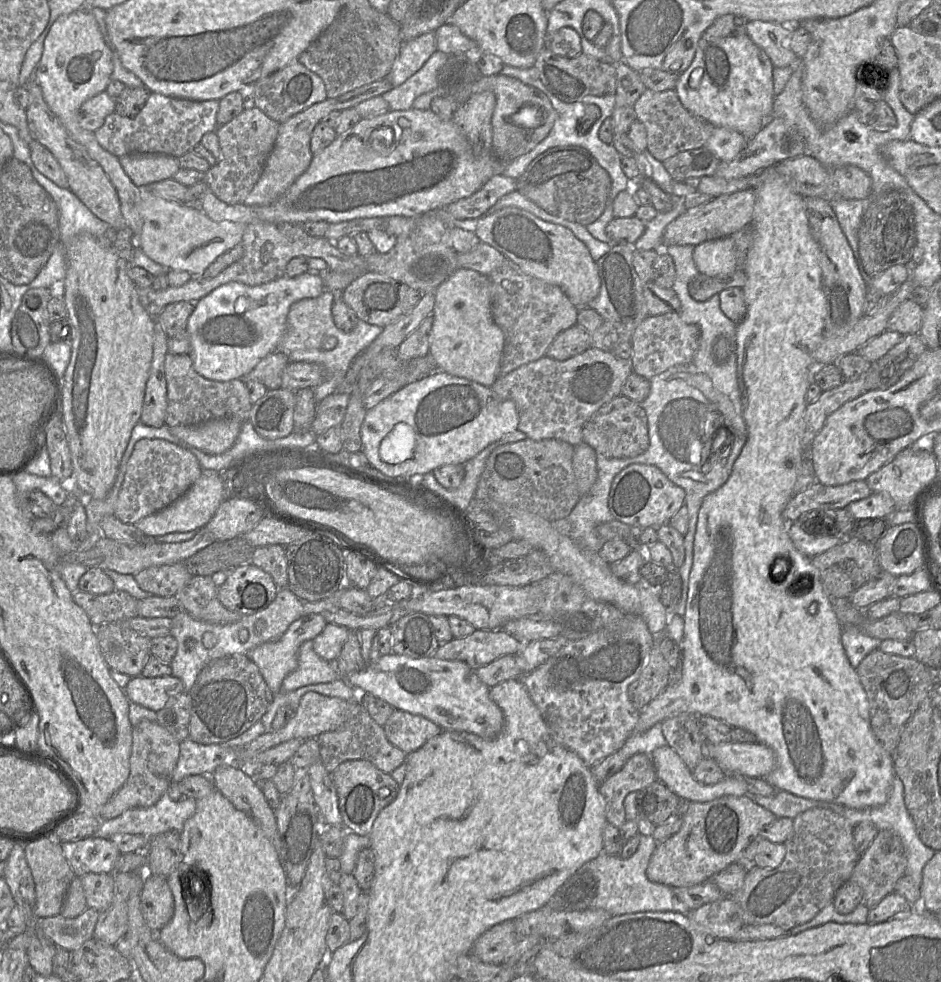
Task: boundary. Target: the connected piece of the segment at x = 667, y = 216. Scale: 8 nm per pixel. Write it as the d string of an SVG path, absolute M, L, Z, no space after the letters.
M677 196L671 197L673 198L672 208L669 211L658 212L652 220L646 223L644 233L633 244L634 250L660 251L666 227L685 211L683 200Z

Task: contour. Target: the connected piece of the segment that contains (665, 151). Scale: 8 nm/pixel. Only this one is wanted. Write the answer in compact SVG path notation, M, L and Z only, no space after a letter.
M646 89L634 106L636 119L646 130L647 151L656 160L664 162L679 152L701 148L716 127L687 111L674 90L656 92Z

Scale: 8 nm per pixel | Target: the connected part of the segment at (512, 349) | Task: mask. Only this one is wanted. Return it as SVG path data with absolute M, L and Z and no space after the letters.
M506 258L499 268L486 276L491 281L492 316L504 334L499 377L546 356L554 339L577 324L579 310L558 286L525 274L512 260Z

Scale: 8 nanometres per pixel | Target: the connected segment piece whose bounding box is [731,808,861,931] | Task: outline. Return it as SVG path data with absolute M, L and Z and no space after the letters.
M813 808L798 814L793 819L792 833L783 844L786 852L782 863L774 869L756 865L746 872L743 886L731 896L741 910L744 925L774 925L789 931L810 921L832 903L837 890L850 879L861 856L854 847L853 831L854 826L829 809Z

